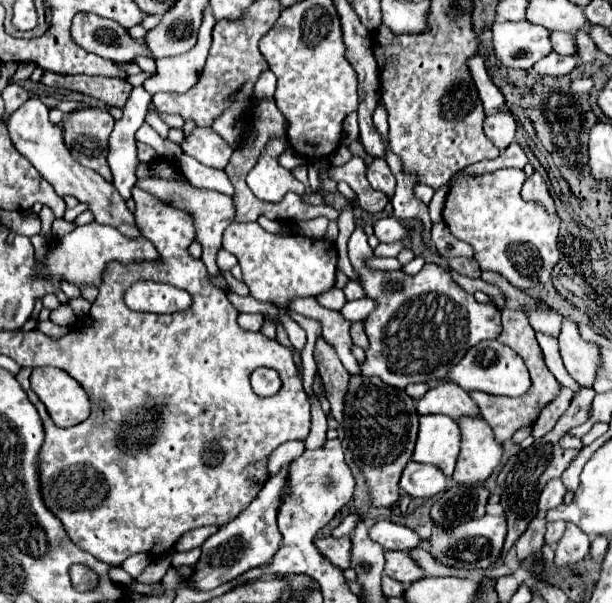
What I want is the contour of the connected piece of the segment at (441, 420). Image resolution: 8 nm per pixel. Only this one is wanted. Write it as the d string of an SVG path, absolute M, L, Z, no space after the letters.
M428 414L420 418L420 432L412 460L434 464L452 478L456 454L460 444L460 430L456 422L444 414Z

